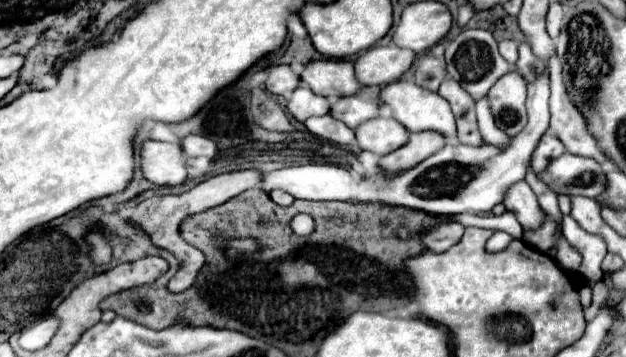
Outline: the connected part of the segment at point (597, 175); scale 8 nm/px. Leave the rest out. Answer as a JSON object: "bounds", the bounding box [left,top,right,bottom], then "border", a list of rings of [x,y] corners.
{"bounds":[540,154,606,198],"border":[[[564,154],[548,166],[548,170],[540,176],[542,182],[546,182],[556,194],[580,194],[588,198],[598,198],[606,190],[606,174],[602,172],[602,164],[594,158],[576,156],[576,154]]]}

